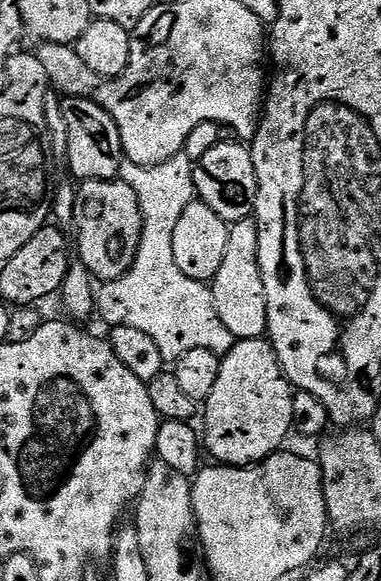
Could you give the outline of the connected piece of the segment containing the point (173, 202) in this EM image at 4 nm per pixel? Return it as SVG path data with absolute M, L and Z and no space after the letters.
M183 153L156 167L122 162L119 178L131 185L135 197L139 197L143 217L141 240L129 272L113 283L104 284L95 295L96 314L101 314L110 328L131 325L131 329L147 333L167 361L179 360L191 353L191 349L207 349L223 357L235 342L227 325L219 321L212 290L187 277L175 265L175 225L179 225L183 209L195 201L194 166Z

